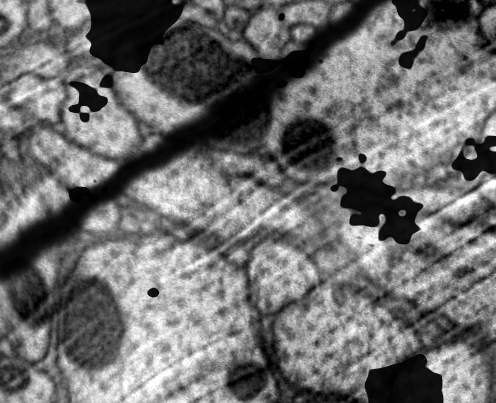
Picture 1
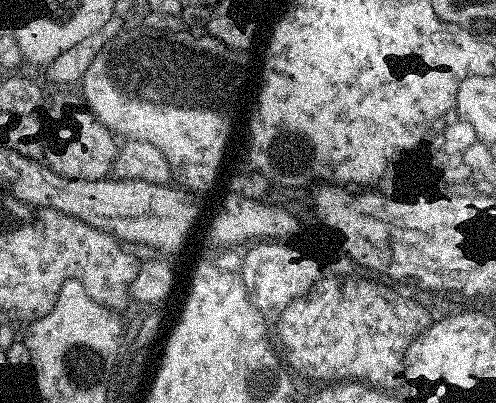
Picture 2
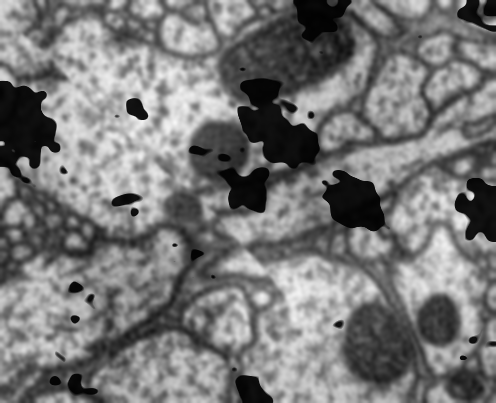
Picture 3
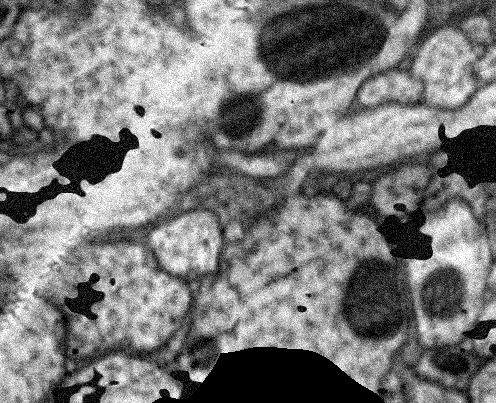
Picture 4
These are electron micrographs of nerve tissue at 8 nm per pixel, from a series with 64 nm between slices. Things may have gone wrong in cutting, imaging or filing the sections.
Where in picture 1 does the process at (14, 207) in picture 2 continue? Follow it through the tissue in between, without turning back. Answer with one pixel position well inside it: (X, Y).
(9, 149)

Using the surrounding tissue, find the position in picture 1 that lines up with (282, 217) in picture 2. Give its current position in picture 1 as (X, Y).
(289, 210)

